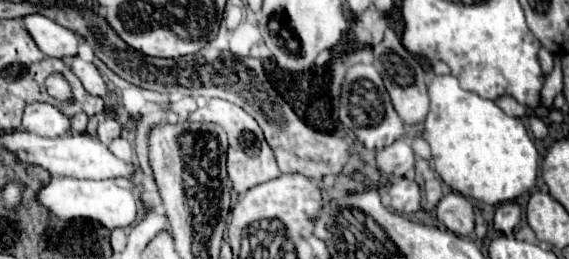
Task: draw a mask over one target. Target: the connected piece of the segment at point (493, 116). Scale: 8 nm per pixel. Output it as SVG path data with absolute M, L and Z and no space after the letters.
M434 75L428 85L430 113L422 137L432 147L434 169L454 191L480 203L512 201L536 183L538 151L518 117L508 117L494 101L460 87L452 75Z

